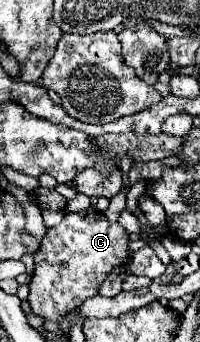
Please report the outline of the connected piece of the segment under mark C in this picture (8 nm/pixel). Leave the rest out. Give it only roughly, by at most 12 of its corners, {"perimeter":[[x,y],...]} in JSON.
{"perimeter":[[96,210],[64,212],[34,256],[30,306],[60,322],[130,256]]}

